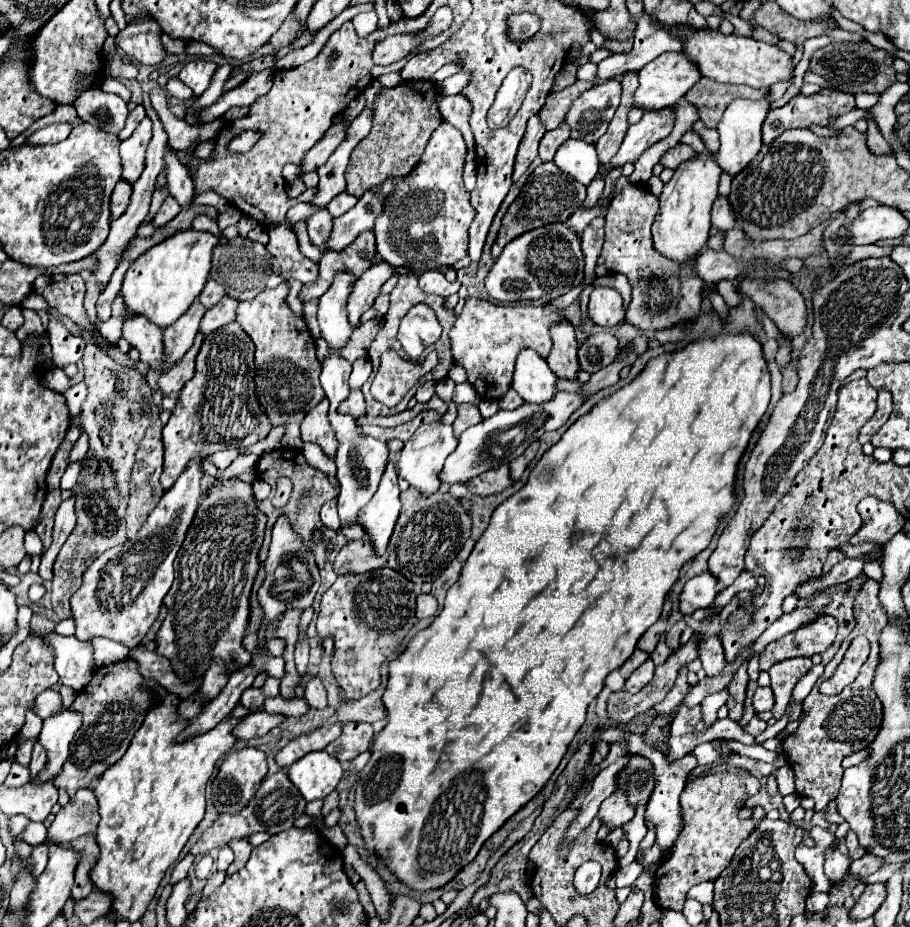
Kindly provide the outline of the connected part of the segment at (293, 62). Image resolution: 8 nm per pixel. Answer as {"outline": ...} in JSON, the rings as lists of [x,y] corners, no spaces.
{"outline":[[[370,3],[349,6],[322,30],[320,30],[310,44],[300,49],[292,50],[285,57],[278,60],[274,66],[274,70],[277,71],[295,68],[312,60],[317,56],[317,54],[319,54],[321,48],[333,32],[338,30],[345,22],[350,21],[355,15],[360,12],[367,12],[370,8],[372,8],[372,4]]]}

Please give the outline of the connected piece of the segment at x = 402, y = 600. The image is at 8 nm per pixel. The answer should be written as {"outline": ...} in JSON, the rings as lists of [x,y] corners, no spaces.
{"outline":[[[379,568],[365,574],[345,574],[335,580],[335,584],[321,598],[321,612],[317,618],[317,634],[321,640],[331,636],[335,640],[335,658],[331,662],[333,674],[345,692],[347,700],[357,700],[367,696],[381,684],[381,664],[395,656],[405,634],[417,622],[415,618],[415,592],[413,582],[391,568]]]}

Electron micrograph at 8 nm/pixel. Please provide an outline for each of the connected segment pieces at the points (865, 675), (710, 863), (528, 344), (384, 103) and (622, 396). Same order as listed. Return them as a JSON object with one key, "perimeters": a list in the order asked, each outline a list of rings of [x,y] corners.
{"perimeters":[[[[867,580],[861,586],[859,594],[855,596],[855,604],[853,604],[853,610],[869,610],[869,612],[857,614],[859,624],[865,624],[865,634],[871,640],[871,654],[867,662],[861,666],[859,676],[855,678],[853,684],[849,684],[837,696],[825,696],[815,686],[811,694],[803,700],[803,710],[807,712],[807,718],[801,722],[801,726],[793,734],[781,740],[783,754],[795,772],[797,794],[801,797],[813,798],[815,812],[823,810],[829,804],[829,800],[833,800],[839,794],[841,776],[843,776],[843,766],[841,766],[843,758],[869,746],[875,740],[877,732],[881,730],[883,708],[881,708],[881,700],[877,700],[877,694],[873,692],[873,672],[877,670],[877,664],[881,660],[879,634],[887,624],[887,616],[879,606],[877,592],[879,592],[879,582]]],[[[741,768],[715,772],[685,786],[681,792],[683,830],[673,846],[673,852],[659,864],[655,876],[655,902],[661,908],[681,910],[685,894],[691,886],[717,880],[717,876],[729,866],[737,846],[755,830],[755,826],[739,826],[737,812],[757,790],[759,780]]],[[[467,298],[459,320],[449,332],[453,358],[467,370],[467,380],[481,398],[497,400],[511,386],[515,358],[521,348],[533,348],[543,358],[547,358],[551,350],[549,326],[559,318],[561,314],[545,312],[543,308],[535,306],[497,306],[489,300]]],[[[401,82],[397,88],[387,88],[375,104],[371,132],[353,148],[351,164],[345,170],[347,192],[361,196],[361,192],[375,188],[389,176],[409,172],[421,160],[425,146],[437,126],[443,124],[439,106],[439,90],[431,82]]],[[[747,332],[701,338],[681,350],[655,356],[633,382],[599,400],[591,412],[573,422],[561,440],[553,444],[535,464],[527,484],[495,508],[487,530],[465,560],[459,580],[447,590],[445,606],[435,622],[421,630],[399,658],[389,662],[389,684],[383,694],[389,724],[373,740],[373,756],[359,774],[355,790],[357,822],[367,848],[375,850],[407,886],[415,890],[433,890],[447,884],[477,856],[483,842],[523,804],[527,804],[551,778],[563,760],[569,742],[583,726],[587,706],[601,692],[605,676],[621,668],[623,662],[633,654],[637,640],[661,618],[665,598],[679,578],[683,564],[709,546],[719,522],[727,518],[731,510],[735,510],[739,500],[735,490],[737,468],[755,428],[767,412],[771,398],[769,386],[771,376],[763,356],[763,346]]]]}

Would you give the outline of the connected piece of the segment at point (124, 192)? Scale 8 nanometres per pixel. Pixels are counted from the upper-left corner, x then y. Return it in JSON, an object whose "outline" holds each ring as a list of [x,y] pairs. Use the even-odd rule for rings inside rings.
{"outline":[[[119,180],[111,196],[111,218],[119,218],[125,212],[129,196],[131,196],[131,184],[127,180]]]}

